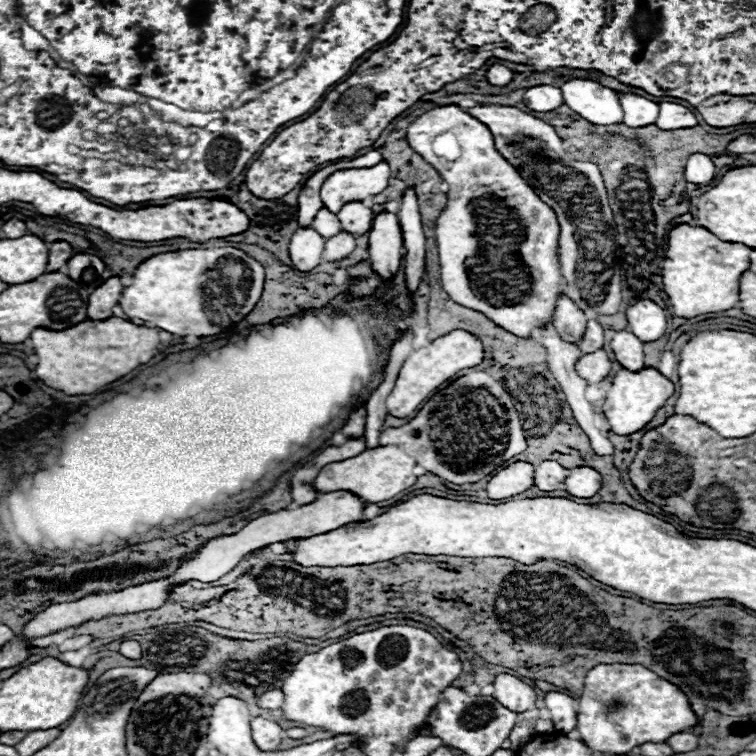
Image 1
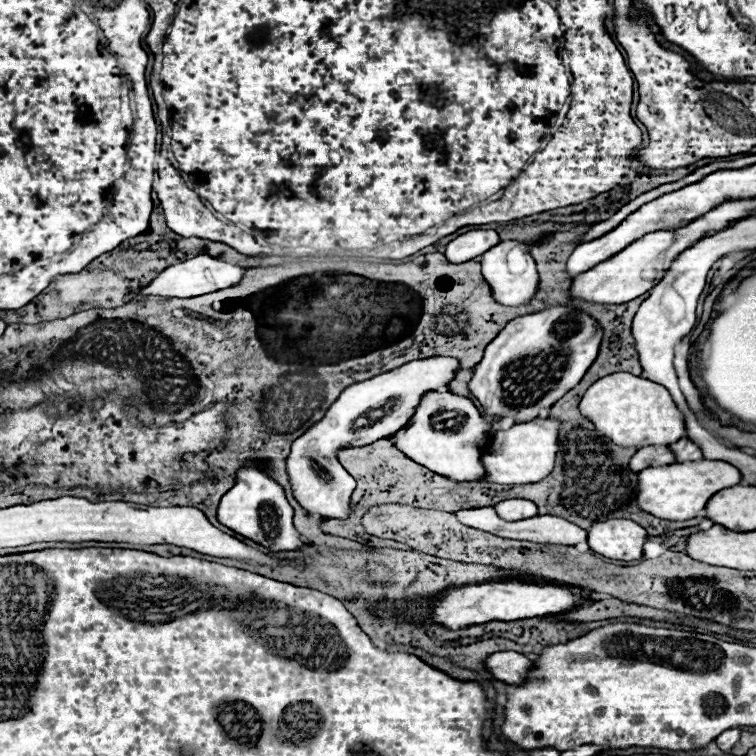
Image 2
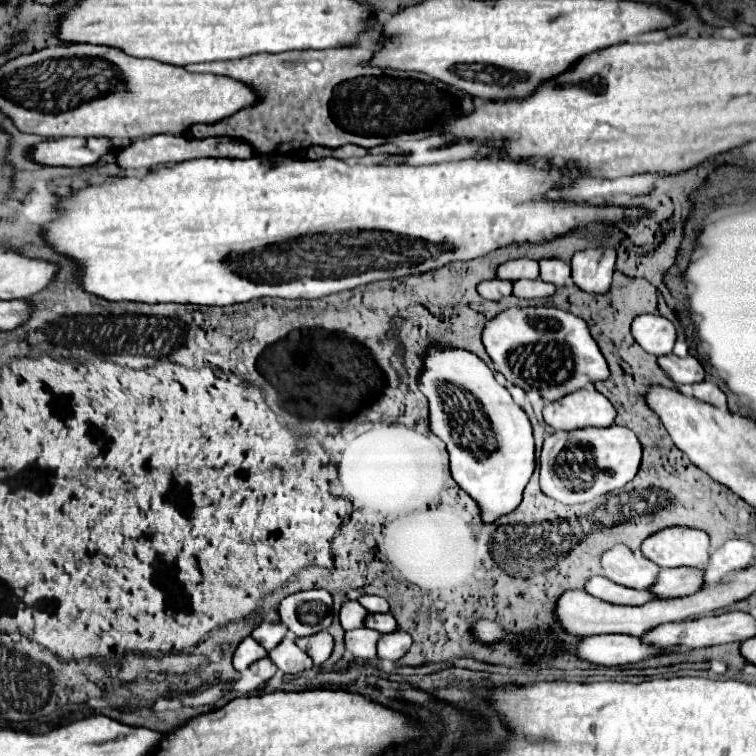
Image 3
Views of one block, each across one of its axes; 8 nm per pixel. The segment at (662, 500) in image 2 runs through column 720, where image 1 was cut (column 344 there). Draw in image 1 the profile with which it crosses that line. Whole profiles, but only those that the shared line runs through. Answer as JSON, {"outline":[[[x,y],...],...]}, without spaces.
{"outline":[[[376,446],[376,448],[364,450],[360,456],[354,456],[344,462],[334,462],[322,468],[320,476],[316,478],[316,490],[320,494],[336,492],[336,490],[350,490],[356,496],[360,496],[364,502],[376,504],[376,502],[394,498],[402,490],[416,484],[418,480],[418,476],[414,474],[416,466],[418,466],[416,460],[408,456],[404,450],[400,450],[398,446]]]}

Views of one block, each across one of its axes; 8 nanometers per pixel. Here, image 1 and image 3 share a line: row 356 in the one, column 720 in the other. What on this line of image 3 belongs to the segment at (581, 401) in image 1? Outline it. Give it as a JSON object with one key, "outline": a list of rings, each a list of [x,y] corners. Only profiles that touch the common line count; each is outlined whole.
{"outline":[[[728,540],[714,554],[710,554],[704,566],[704,584],[718,584],[730,572],[740,572],[754,560],[754,546],[746,540]]]}

